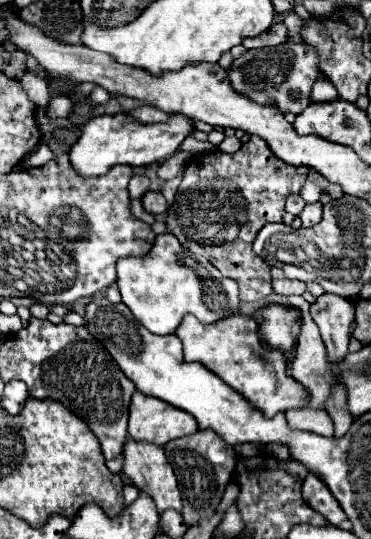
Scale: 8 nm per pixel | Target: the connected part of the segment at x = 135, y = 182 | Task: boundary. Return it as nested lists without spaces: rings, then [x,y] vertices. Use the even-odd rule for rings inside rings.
[[[133,176],[131,178],[131,184],[129,184],[129,196],[131,200],[137,200],[141,198],[145,192],[149,190],[149,178],[147,176]]]

